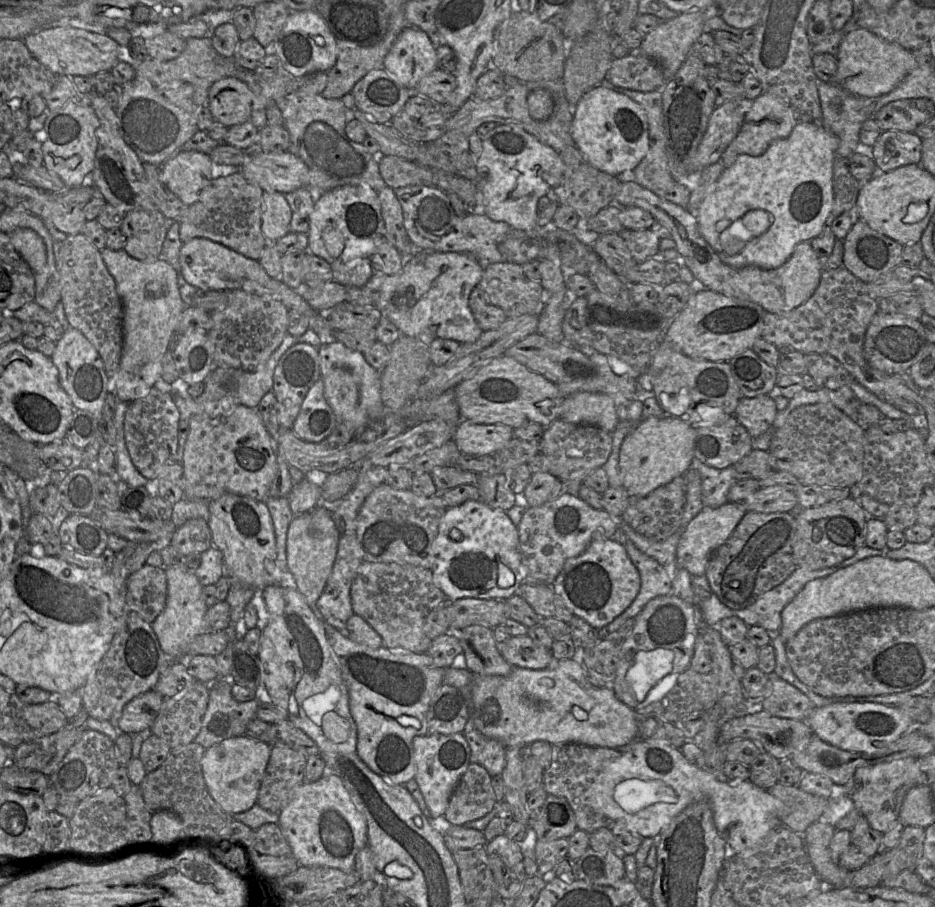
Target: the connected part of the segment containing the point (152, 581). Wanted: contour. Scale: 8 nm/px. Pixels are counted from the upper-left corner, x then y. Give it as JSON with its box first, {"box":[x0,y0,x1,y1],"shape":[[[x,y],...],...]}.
{"box":[126,564,167,623],"shape":[[[145,564],[129,575],[126,604],[143,620],[152,623],[164,610],[167,600],[165,569]]]}

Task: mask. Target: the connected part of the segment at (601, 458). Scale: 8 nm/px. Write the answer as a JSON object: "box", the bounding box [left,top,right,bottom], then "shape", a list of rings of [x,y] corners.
{"box":[540,419,612,484],"shape":[[[557,419],[544,432],[540,454],[551,460],[551,473],[565,484],[584,481],[593,470],[603,467],[611,455],[612,444],[612,433],[597,426],[573,424]]]}

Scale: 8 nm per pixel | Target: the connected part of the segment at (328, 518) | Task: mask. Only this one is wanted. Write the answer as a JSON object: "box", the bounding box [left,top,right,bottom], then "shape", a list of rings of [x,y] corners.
{"box":[287,505,339,620],"shape":[[[318,505],[304,514],[295,516],[287,533],[289,570],[296,580],[297,590],[304,596],[316,617],[321,620],[324,619],[317,608],[317,601],[332,572],[338,551],[339,537],[333,514],[324,505]]]}

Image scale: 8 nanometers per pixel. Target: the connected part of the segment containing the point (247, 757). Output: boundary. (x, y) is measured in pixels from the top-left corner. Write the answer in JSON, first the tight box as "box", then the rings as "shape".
{"box":[202,735,271,815],"shape":[[[246,735],[231,737],[205,749],[202,774],[210,796],[226,813],[234,815],[252,808],[270,757],[271,746]]]}

